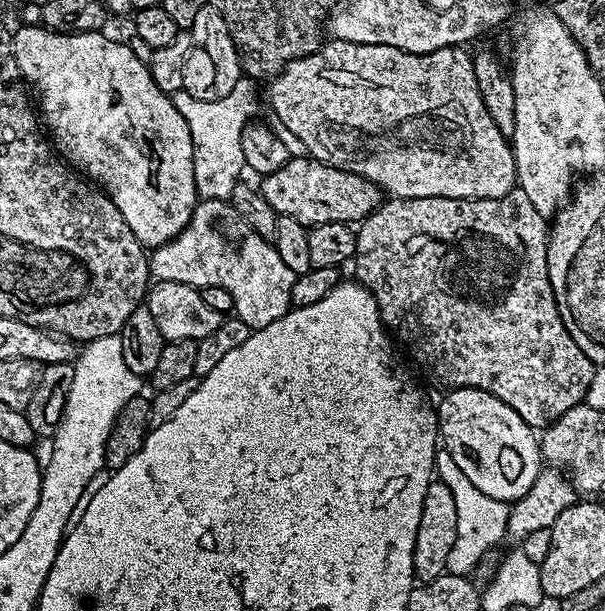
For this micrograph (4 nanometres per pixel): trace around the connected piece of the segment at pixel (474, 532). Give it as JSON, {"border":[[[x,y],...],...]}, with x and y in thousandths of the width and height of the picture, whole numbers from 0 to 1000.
{"border":[[[734,735],[724,736],[717,755],[717,769],[724,786],[745,799],[750,812],[752,830],[757,831],[757,867],[752,890],[745,895],[744,913],[739,915],[737,936],[774,943],[790,925],[792,918],[810,902],[830,881],[836,881],[836,859],[841,848],[841,827],[828,818],[815,817],[792,804],[772,777],[754,763],[745,741]]]}

